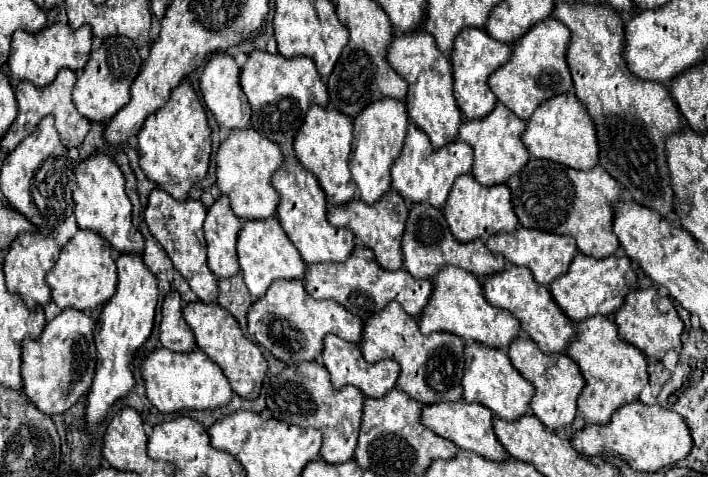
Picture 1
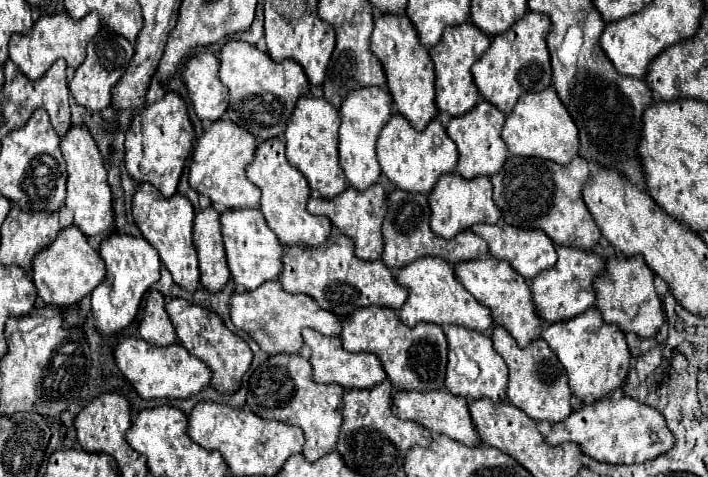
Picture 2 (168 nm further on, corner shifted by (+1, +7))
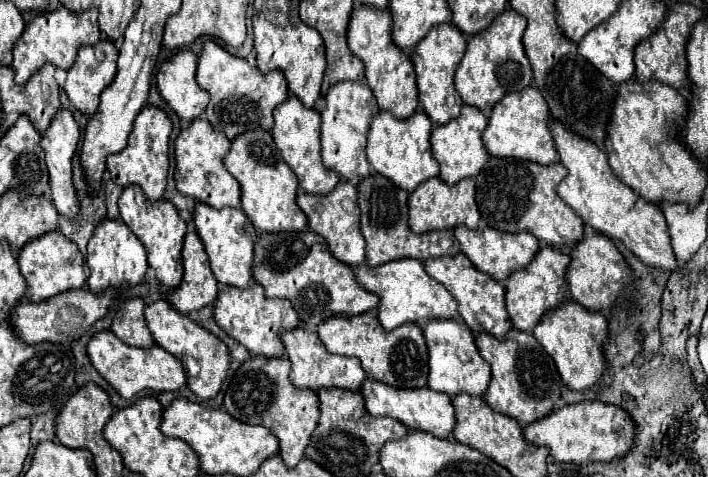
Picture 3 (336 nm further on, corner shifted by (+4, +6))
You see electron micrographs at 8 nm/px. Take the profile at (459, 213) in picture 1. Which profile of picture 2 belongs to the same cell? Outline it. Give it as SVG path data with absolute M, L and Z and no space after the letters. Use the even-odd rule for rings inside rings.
M459 173L443 175L429 195L431 205L431 229L445 239L455 237L459 231L469 229L475 223L497 223L501 219L501 209L493 201L493 185L489 177L463 179Z

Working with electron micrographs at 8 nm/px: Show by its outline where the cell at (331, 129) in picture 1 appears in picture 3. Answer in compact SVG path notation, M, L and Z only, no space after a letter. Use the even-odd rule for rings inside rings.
M290 96L274 110L274 128L272 128L274 144L278 146L284 162L298 178L298 186L308 194L328 194L340 182L338 172L326 168L320 158L320 112L314 108L306 108L296 96Z

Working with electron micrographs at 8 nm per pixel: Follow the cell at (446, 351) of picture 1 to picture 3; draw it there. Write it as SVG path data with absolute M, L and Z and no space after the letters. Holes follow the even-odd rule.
M364 312L358 316L332 316L318 326L318 338L330 354L354 356L360 360L368 378L384 382L396 388L424 388L428 386L428 348L422 330L416 324L402 324L386 332L376 312Z

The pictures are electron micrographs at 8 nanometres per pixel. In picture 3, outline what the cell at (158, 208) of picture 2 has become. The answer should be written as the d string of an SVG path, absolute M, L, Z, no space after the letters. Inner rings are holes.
M130 184L124 188L120 200L120 218L126 222L126 226L138 236L138 240L144 244L148 252L148 266L154 270L158 282L164 288L176 288L182 278L182 262L180 262L180 250L182 250L182 240L186 234L186 222L178 216L178 210L174 208L172 202L168 200L148 200L140 186Z

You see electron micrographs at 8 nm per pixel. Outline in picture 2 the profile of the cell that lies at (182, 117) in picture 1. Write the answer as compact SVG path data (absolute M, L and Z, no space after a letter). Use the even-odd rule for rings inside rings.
M169 91L159 101L141 109L125 135L125 167L129 175L137 181L147 181L155 185L165 197L175 195L181 173L185 169L187 159L193 153L195 129L189 119L187 103L179 93Z

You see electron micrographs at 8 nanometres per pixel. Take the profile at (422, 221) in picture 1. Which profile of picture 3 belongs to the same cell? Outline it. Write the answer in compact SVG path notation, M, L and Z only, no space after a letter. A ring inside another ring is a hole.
M370 172L368 178L362 178L358 182L358 208L360 208L360 232L366 240L366 262L368 266L380 266L386 264L388 260L398 260L398 258L416 258L416 260L426 260L426 258L436 258L436 256L454 256L460 252L460 248L454 242L452 230L432 230L424 234L412 234L408 230L408 192L392 184L388 178L384 178L378 172ZM446 236L452 240L452 248L442 250L440 248L440 238Z

